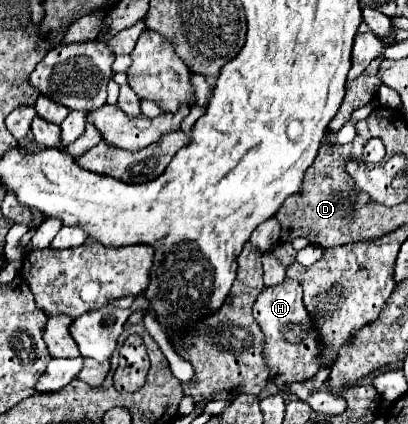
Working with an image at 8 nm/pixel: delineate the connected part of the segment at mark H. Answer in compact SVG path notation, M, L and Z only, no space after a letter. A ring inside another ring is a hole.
M286 278L282 284L266 288L254 304L254 318L264 332L264 360L270 368L270 380L278 388L288 390L292 382L308 380L320 370L318 334L302 304L302 286L296 280Z

